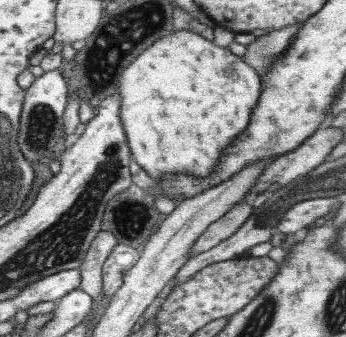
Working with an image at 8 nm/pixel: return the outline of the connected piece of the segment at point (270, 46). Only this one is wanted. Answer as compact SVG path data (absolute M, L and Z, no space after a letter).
M297 22L280 30L268 30L270 33L257 36L255 40L245 45L246 54L242 58L246 64L253 66L256 74L260 78L268 76L270 65L283 53L284 49L290 45L291 38L295 37L296 31L304 24Z

